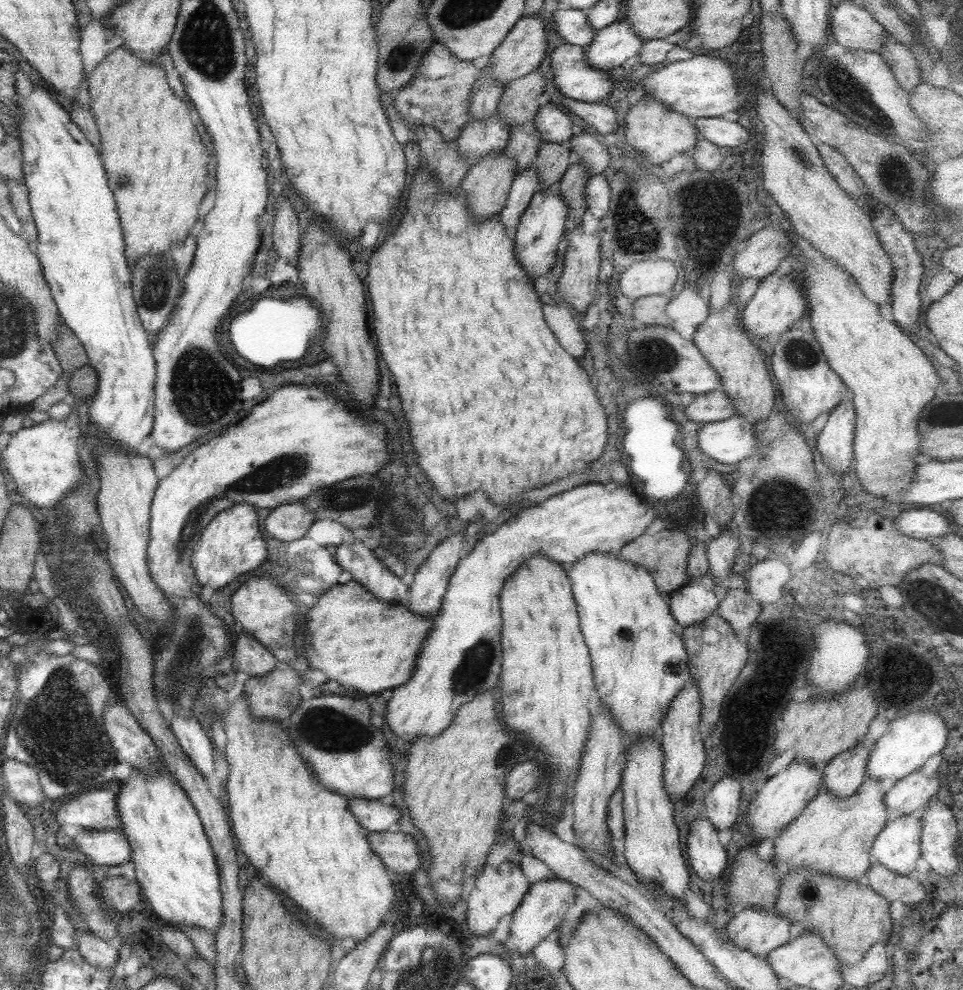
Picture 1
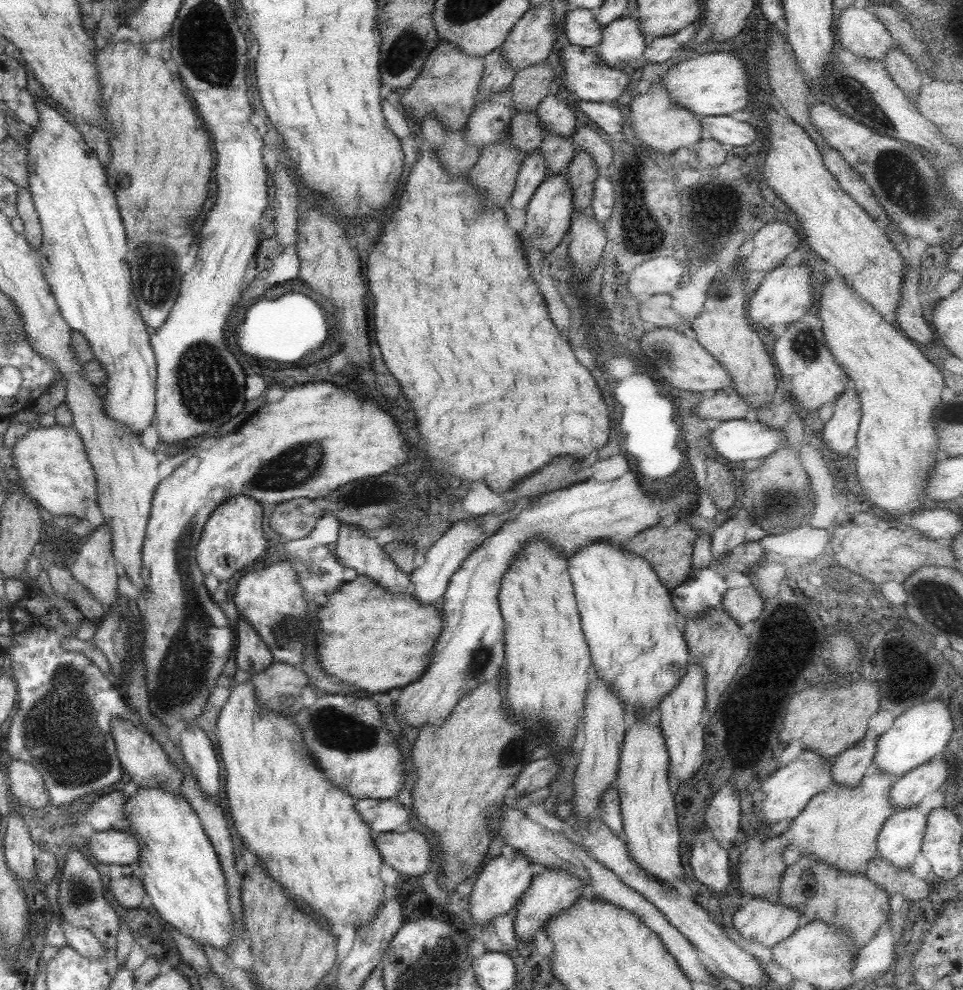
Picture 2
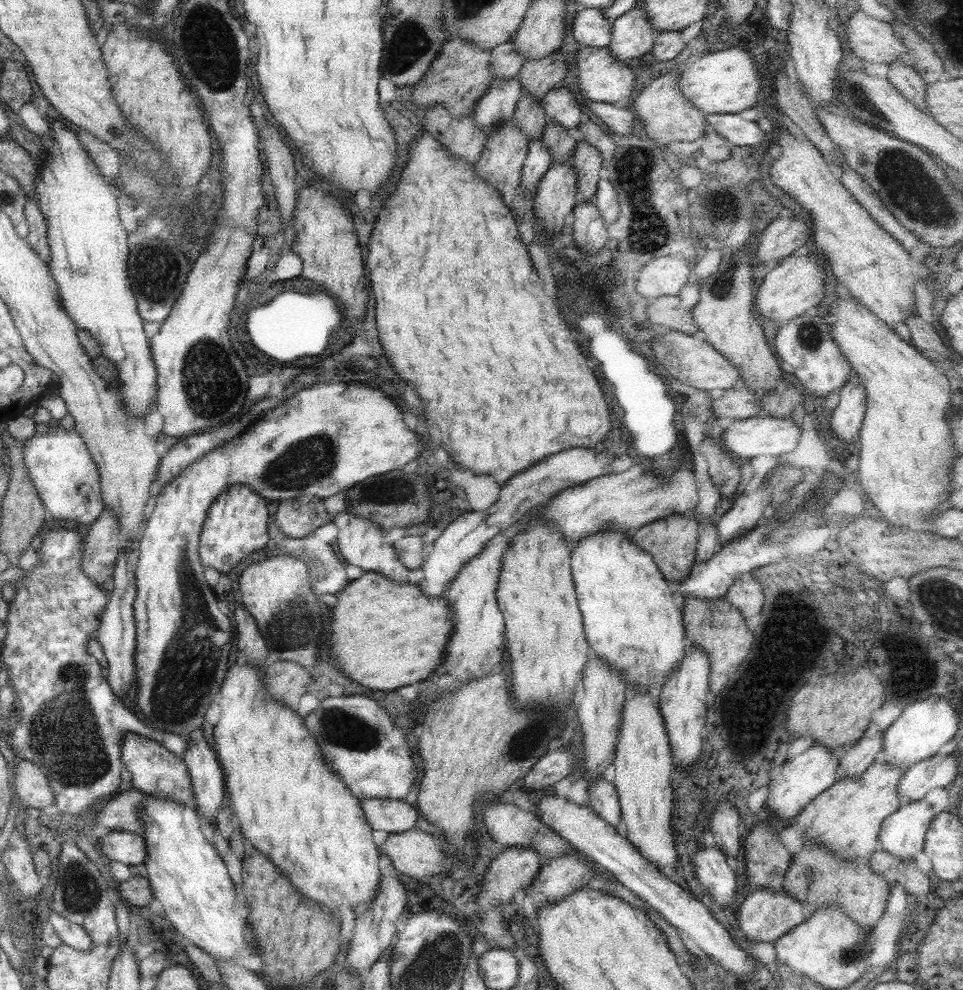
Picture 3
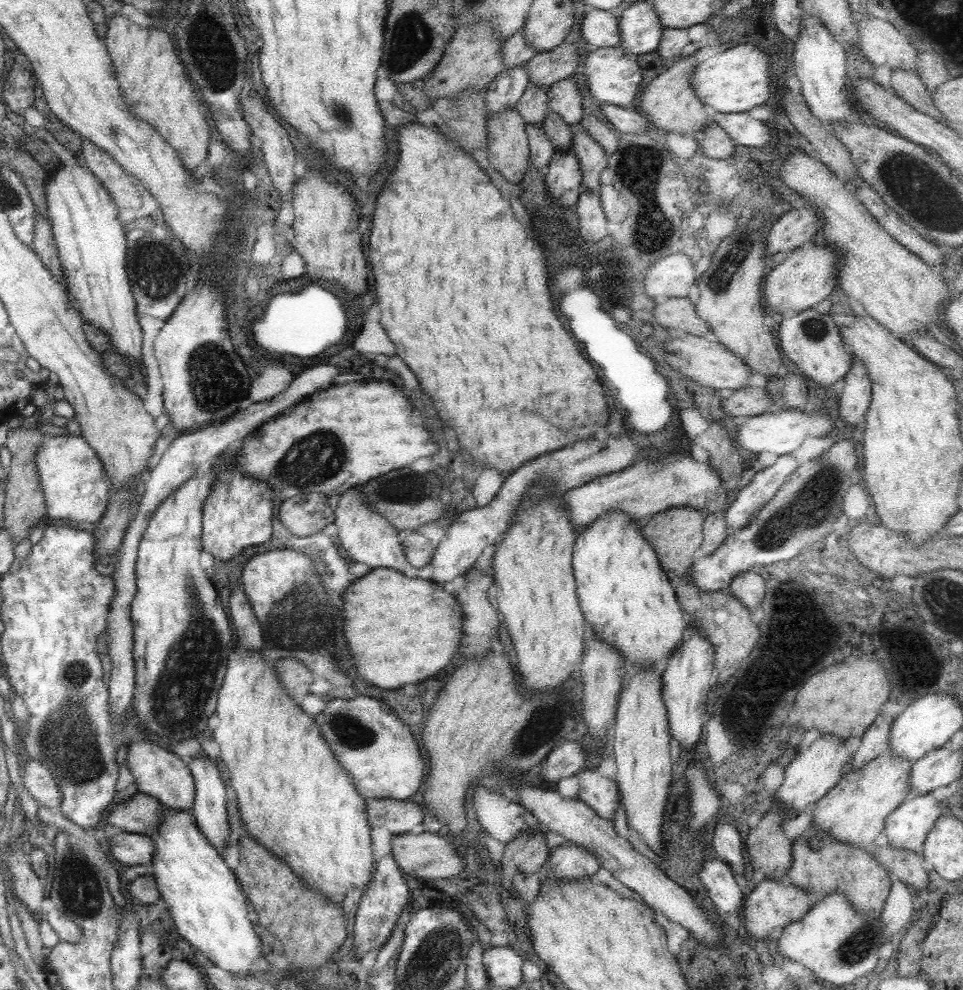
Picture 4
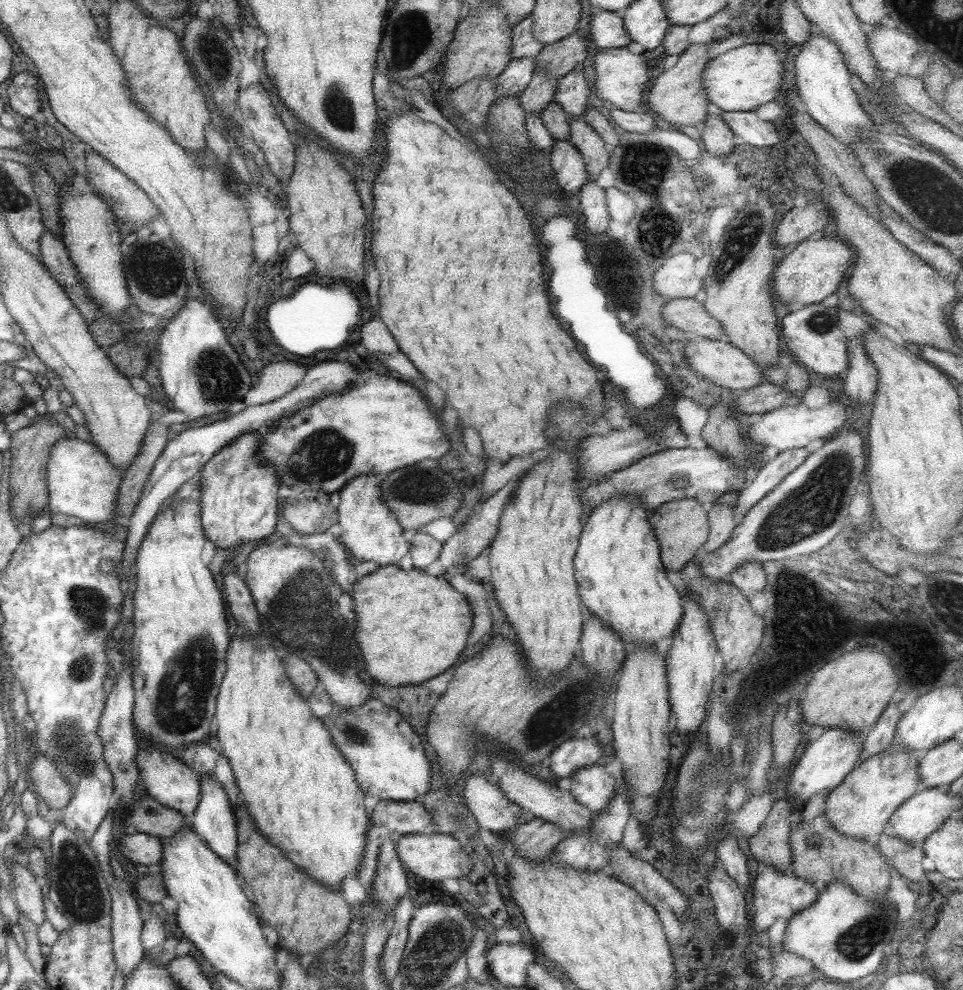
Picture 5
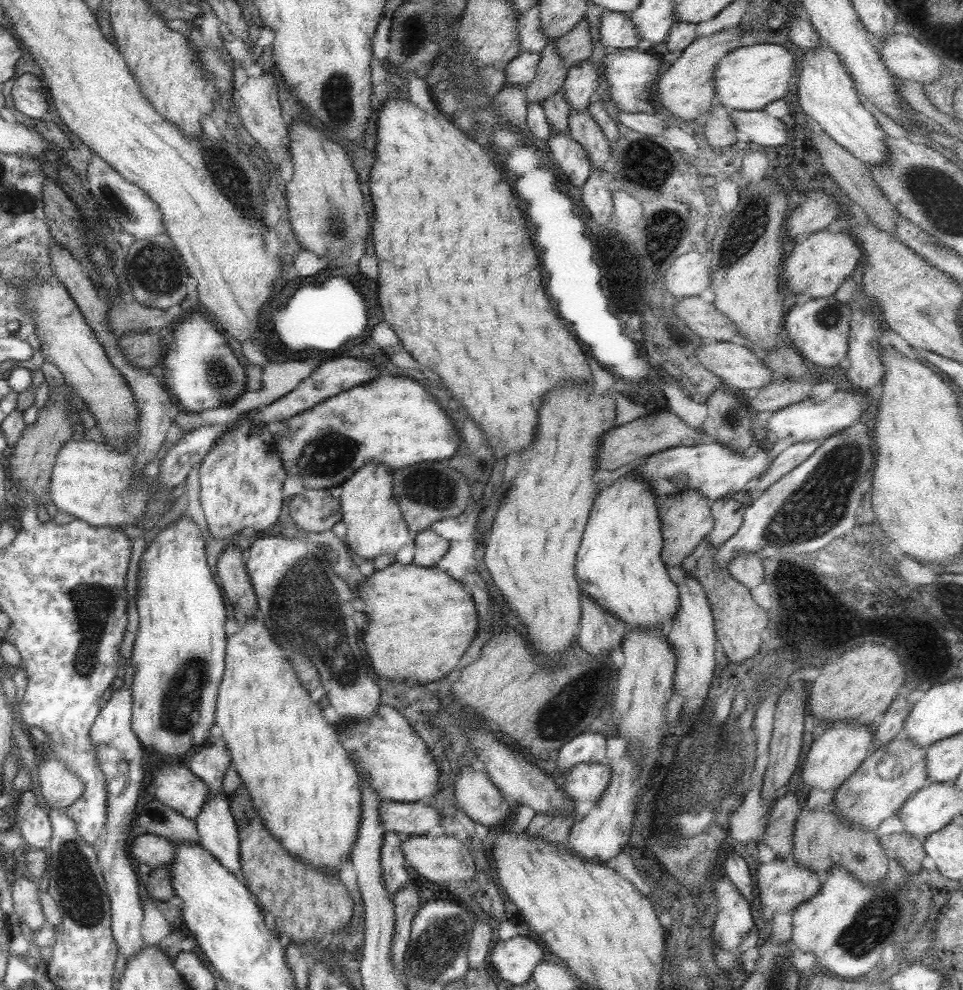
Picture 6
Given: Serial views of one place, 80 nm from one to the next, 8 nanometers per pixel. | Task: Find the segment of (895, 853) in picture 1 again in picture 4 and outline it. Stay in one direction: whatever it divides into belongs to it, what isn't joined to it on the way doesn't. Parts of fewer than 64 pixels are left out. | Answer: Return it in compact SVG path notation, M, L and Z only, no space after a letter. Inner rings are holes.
M919 794L900 802L884 820L882 834L891 848L921 853L922 844L939 815L939 803L928 794Z

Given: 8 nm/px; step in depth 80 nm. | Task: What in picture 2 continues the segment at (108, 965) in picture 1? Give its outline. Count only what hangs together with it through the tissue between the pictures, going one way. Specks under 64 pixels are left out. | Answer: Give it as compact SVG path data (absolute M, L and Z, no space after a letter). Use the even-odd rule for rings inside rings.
M58 919L58 923L63 931L67 947L91 961L97 961L103 957L106 948L102 947L102 944L92 935L90 930L71 925L61 919Z

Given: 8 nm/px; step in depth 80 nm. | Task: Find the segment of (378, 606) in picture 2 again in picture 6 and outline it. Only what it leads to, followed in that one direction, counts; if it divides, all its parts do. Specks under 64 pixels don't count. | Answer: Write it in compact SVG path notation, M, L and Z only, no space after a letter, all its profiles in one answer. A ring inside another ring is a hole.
M425 529L424 531L419 531L414 536L410 537L410 540L413 541L414 551L412 554L412 563L411 564L399 564L391 563L381 570L376 570L374 573L371 573L368 577L365 577L363 582L360 582L356 586L355 596L361 598L363 603L362 613L367 618L367 624L365 624L365 630L361 632L361 640L363 640L363 648L365 648L365 660L369 666L370 673L385 686L387 682L406 682L407 678L413 678L413 684L430 684L439 681L443 678L447 672L450 672L457 666L458 660L461 658L461 655L467 650L471 638L475 636L475 629L477 628L478 618L477 610L475 609L475 603L471 595L467 594L462 587L462 584L459 582L459 579L451 578L447 572L442 570L437 570L432 568L433 564L437 563L438 560L447 552L448 547L450 546L450 541L439 537L431 529Z

